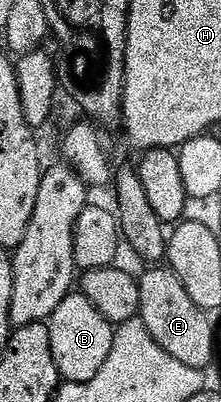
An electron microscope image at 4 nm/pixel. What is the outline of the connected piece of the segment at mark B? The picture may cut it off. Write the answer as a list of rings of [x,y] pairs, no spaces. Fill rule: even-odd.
[[[71,292],[60,304],[60,308],[56,308],[56,312],[52,312],[48,325],[50,327],[50,339],[52,340],[52,360],[56,360],[58,373],[65,381],[87,382],[100,372],[100,368],[104,368],[104,364],[112,352],[115,327],[83,294]]]

